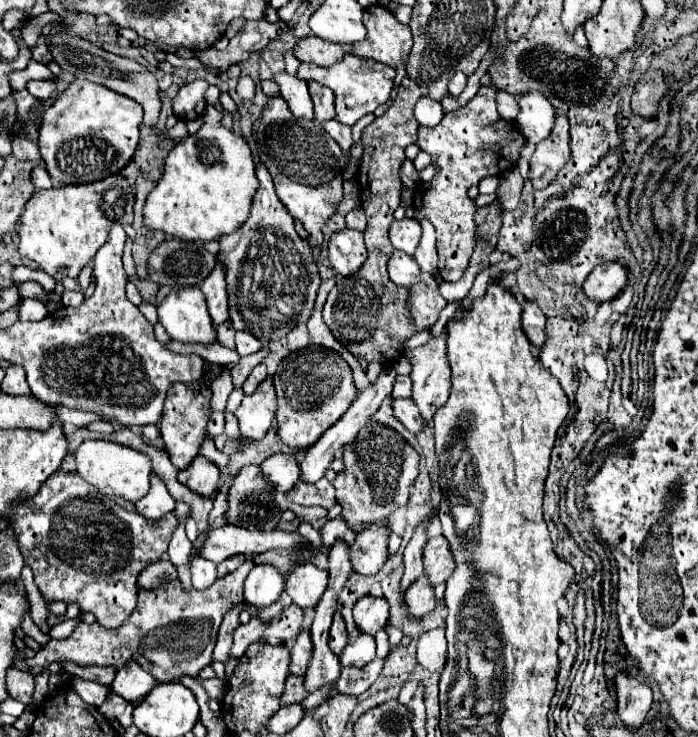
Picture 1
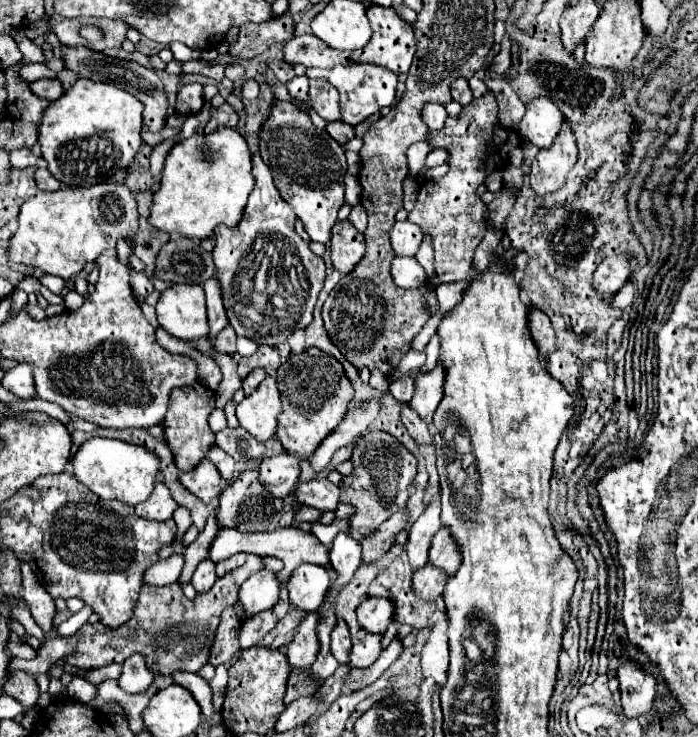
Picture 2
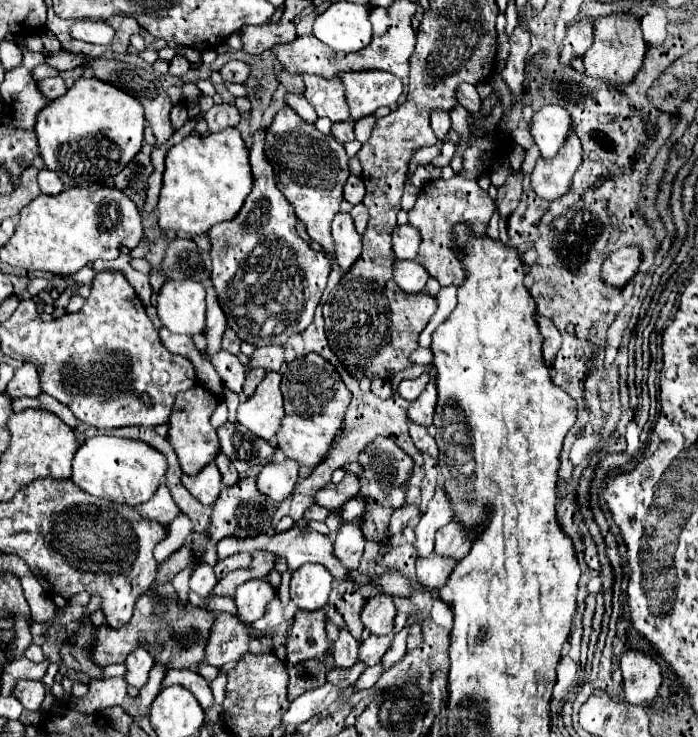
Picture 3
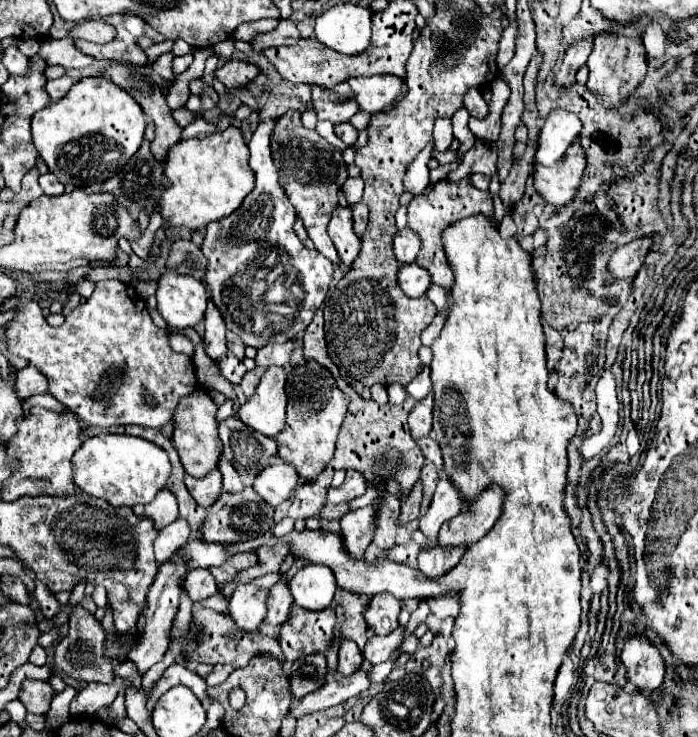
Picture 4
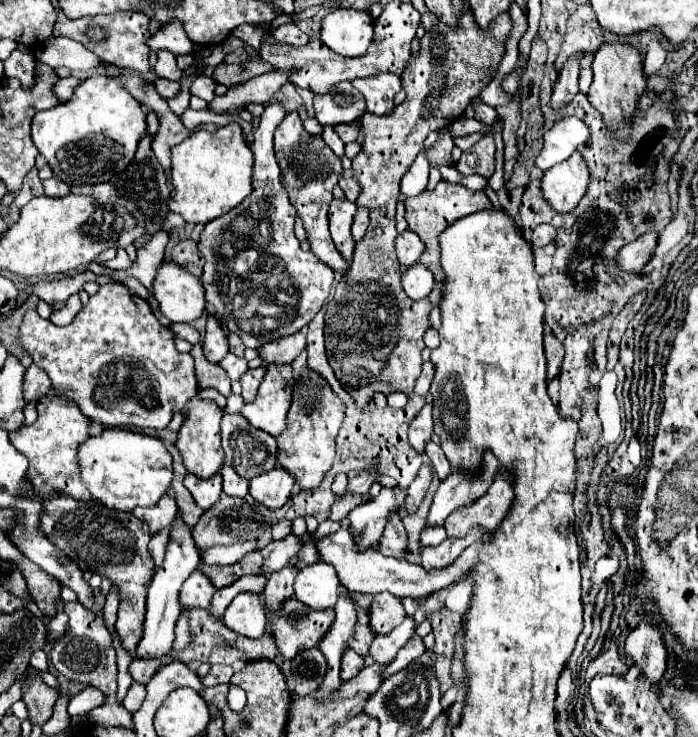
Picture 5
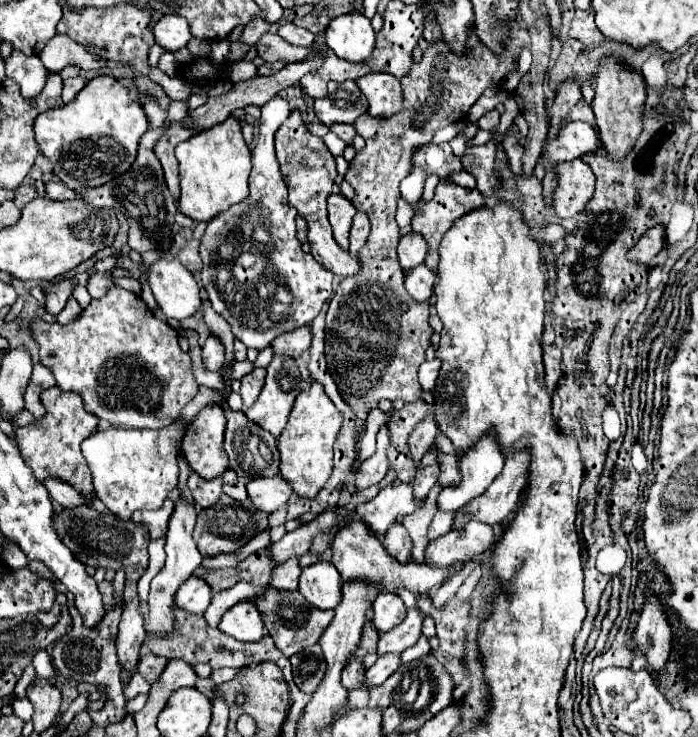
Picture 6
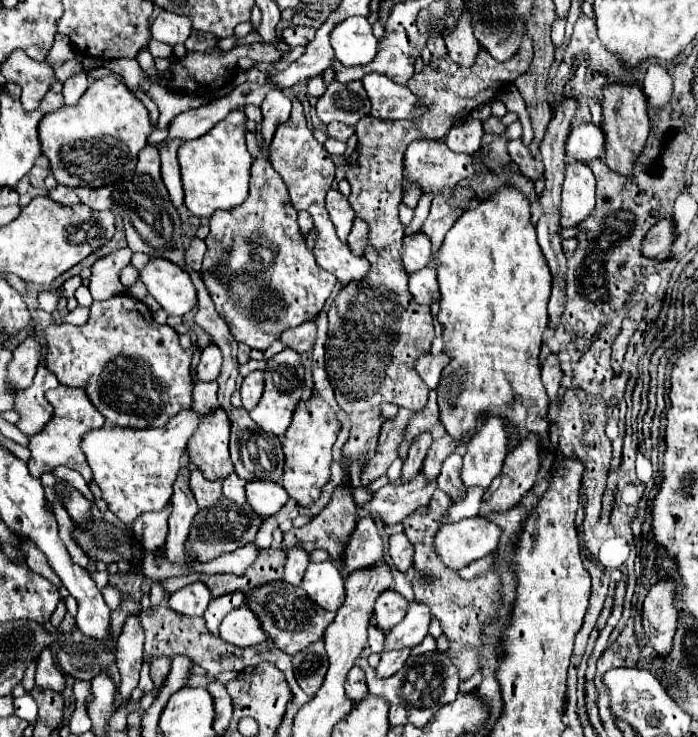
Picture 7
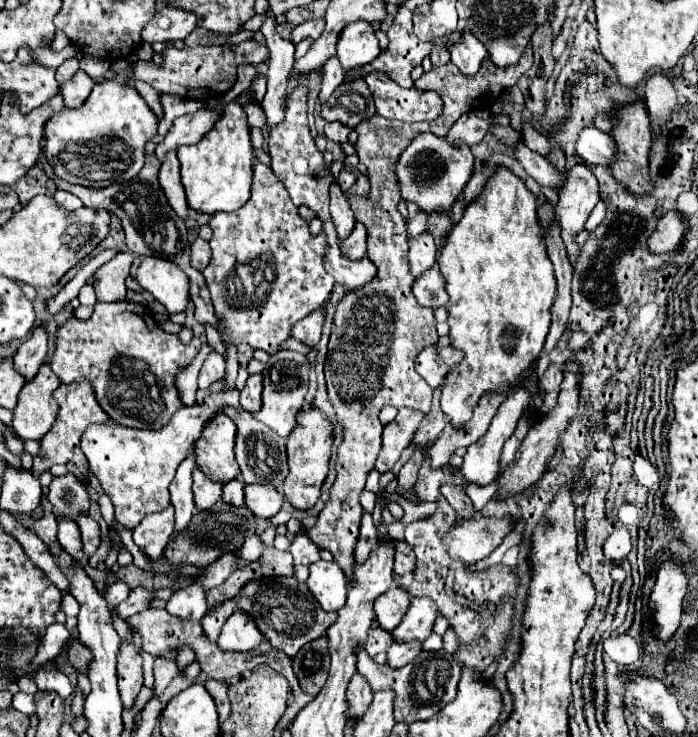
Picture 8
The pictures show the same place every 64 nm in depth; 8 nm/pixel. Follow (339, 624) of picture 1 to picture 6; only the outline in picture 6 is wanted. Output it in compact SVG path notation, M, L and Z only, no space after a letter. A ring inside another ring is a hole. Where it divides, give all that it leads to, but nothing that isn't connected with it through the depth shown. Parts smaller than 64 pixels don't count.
M350 656L344 670L342 670L342 684L346 690L354 690L360 688L360 676L364 676L364 664L356 658Z

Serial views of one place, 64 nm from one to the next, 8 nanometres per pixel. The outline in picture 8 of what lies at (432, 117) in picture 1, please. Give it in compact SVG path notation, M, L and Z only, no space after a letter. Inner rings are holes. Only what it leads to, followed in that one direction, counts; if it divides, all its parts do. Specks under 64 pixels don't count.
M420 134L402 152L398 160L398 182L404 200L414 200L424 212L432 214L436 208L452 208L472 176L474 156L468 146L452 148L444 138L434 134Z

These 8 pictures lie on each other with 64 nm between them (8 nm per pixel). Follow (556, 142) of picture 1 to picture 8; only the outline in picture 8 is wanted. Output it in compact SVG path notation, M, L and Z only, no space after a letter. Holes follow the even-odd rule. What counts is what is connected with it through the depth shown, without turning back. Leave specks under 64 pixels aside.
M586 164L572 166L566 174L566 182L560 190L560 200L556 208L556 220L562 228L562 238L572 264L576 262L580 252L580 248L574 244L574 236L584 230L584 224L598 200L598 180L592 170Z

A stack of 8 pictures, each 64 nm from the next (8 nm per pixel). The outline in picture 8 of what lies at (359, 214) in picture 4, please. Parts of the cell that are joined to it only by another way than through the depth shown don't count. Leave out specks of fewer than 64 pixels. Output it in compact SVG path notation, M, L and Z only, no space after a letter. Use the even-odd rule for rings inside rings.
M356 222L352 234L346 240L340 240L340 244L350 260L360 260L366 254L366 226L362 222Z

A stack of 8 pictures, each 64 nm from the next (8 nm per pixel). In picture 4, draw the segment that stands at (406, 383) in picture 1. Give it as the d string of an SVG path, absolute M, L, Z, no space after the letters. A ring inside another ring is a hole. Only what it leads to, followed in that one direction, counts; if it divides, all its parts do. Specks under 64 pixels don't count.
M424 366L424 368L422 368L422 372L420 372L412 382L408 382L408 384L404 386L404 390L406 390L406 394L408 394L408 396L412 396L412 398L416 398L416 400L422 400L422 398L432 390L430 368L428 368L428 366Z

